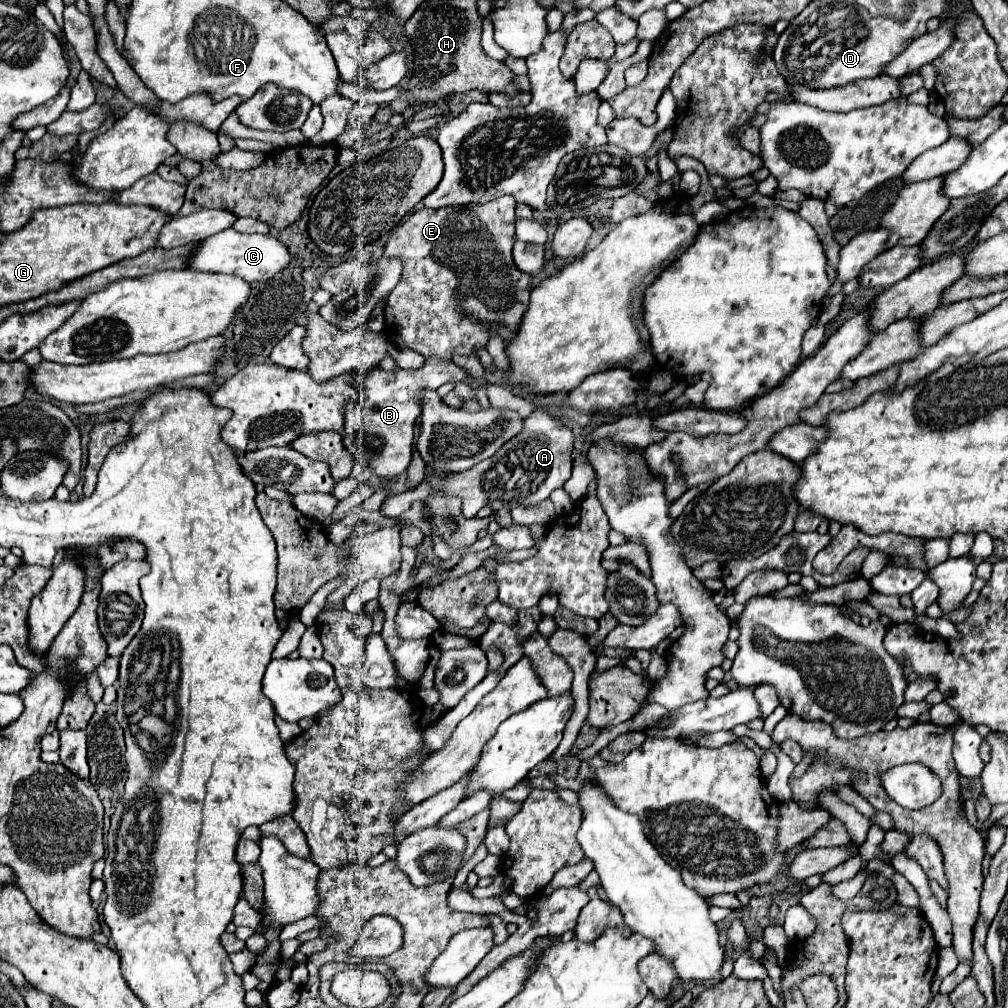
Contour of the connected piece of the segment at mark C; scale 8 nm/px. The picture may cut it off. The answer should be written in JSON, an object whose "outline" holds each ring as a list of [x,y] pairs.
{"outline":[[[232,227],[212,235],[198,243],[198,251],[194,251],[194,259],[190,259],[188,269],[204,271],[204,273],[230,273],[242,279],[252,281],[266,281],[282,271],[290,263],[288,249],[272,235],[244,235],[234,231]]]}

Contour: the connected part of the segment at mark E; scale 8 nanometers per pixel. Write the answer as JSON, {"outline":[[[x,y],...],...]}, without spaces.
{"outline":[[[498,197],[490,203],[484,205],[460,205],[460,207],[442,207],[442,209],[420,209],[416,213],[412,213],[402,225],[398,225],[392,235],[390,241],[386,243],[386,257],[398,257],[402,261],[402,277],[398,281],[398,285],[390,291],[386,307],[384,307],[384,317],[386,317],[386,337],[388,341],[392,341],[396,347],[406,347],[412,349],[424,357],[436,355],[436,357],[446,357],[450,359],[454,353],[456,355],[472,355],[476,353],[480,347],[486,345],[488,337],[498,333],[502,339],[510,339],[512,333],[518,329],[522,315],[526,311],[528,299],[530,299],[530,275],[518,271],[514,259],[512,259],[512,245],[516,241],[514,235],[514,227],[516,227],[516,215],[514,215],[514,207],[516,201],[514,197]]]}

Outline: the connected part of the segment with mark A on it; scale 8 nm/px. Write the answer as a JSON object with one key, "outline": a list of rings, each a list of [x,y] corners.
{"outline":[[[534,411],[528,419],[524,419],[524,429],[522,433],[518,433],[514,439],[510,439],[508,443],[504,443],[496,455],[492,455],[490,459],[474,465],[468,471],[462,473],[450,473],[450,475],[438,475],[432,479],[424,479],[414,491],[404,491],[400,495],[390,495],[386,497],[386,501],[382,503],[382,513],[388,517],[400,517],[406,509],[410,509],[410,505],[418,499],[428,499],[428,495],[434,495],[434,491],[446,491],[448,495],[460,495],[462,497],[462,509],[464,515],[476,517],[476,513],[484,507],[490,505],[494,511],[498,509],[512,509],[514,505],[536,505],[542,499],[546,499],[554,489],[562,487],[572,471],[572,459],[570,459],[570,451],[572,451],[572,443],[574,443],[574,433],[558,419],[550,417],[546,411]]]}

